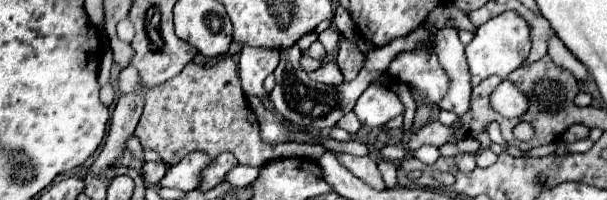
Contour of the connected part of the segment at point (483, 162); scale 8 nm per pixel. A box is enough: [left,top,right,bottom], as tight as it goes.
[476,149,498,167]

